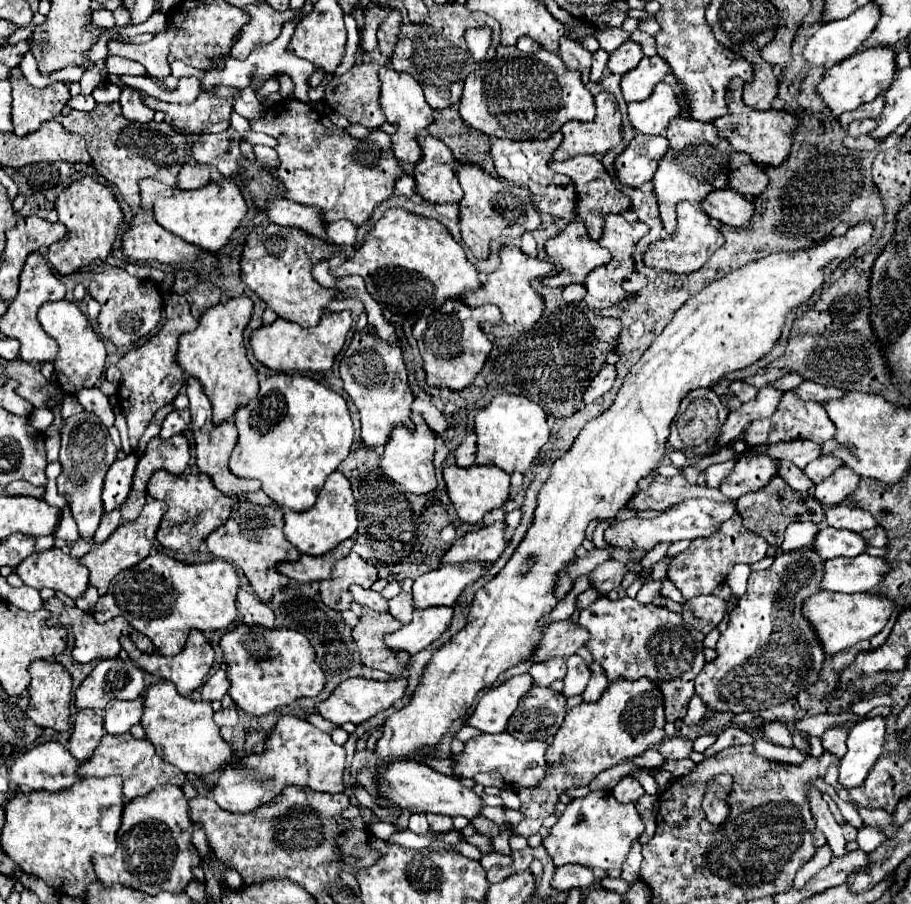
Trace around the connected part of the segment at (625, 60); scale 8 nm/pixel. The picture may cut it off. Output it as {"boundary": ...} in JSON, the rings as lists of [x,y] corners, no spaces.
{"boundary":[[[624,42],[622,46],[618,46],[612,54],[610,54],[610,60],[608,60],[608,70],[612,74],[626,74],[628,70],[636,68],[638,62],[642,58],[642,48],[634,42]]]}

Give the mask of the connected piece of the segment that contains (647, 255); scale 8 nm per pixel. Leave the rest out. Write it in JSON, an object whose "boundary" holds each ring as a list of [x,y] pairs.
{"boundary":[[[678,202],[676,214],[678,214],[676,230],[670,236],[650,244],[648,250],[642,254],[642,260],[652,268],[668,270],[674,274],[692,274],[700,270],[710,260],[710,256],[724,244],[724,236],[720,234],[718,228],[710,224],[710,218],[700,210],[700,204]]]}

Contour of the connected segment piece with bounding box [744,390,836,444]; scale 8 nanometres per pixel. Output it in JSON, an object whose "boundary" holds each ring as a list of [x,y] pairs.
{"boundary":[[[790,390],[784,392],[776,412],[766,418],[766,420],[756,420],[752,422],[752,426],[748,426],[748,430],[744,432],[744,440],[746,444],[776,444],[776,442],[792,442],[792,440],[810,440],[816,444],[824,444],[826,440],[830,440],[834,436],[836,428],[832,426],[830,418],[826,416],[826,410],[822,408],[822,404],[818,402],[802,402],[800,398],[796,398]]]}

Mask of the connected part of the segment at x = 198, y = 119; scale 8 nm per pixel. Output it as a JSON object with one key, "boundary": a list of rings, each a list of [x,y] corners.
{"boundary":[[[216,86],[212,90],[202,90],[192,104],[164,104],[160,102],[158,110],[164,110],[170,116],[170,122],[188,132],[224,132],[230,126],[232,102],[238,94],[228,86]]]}

